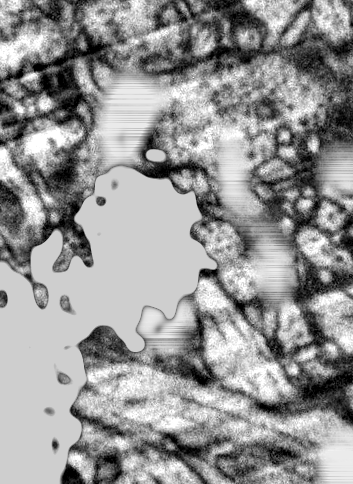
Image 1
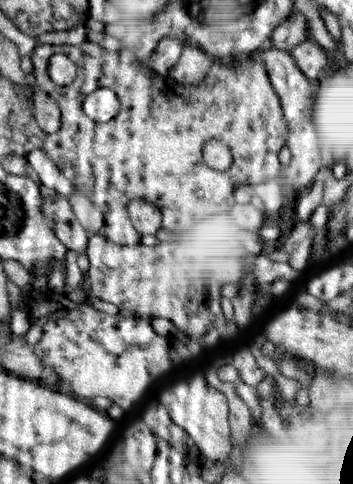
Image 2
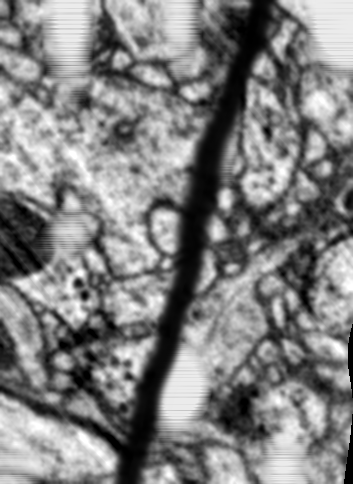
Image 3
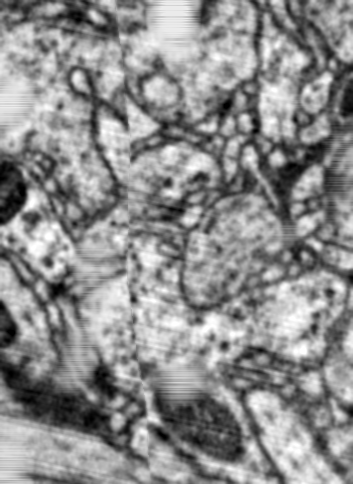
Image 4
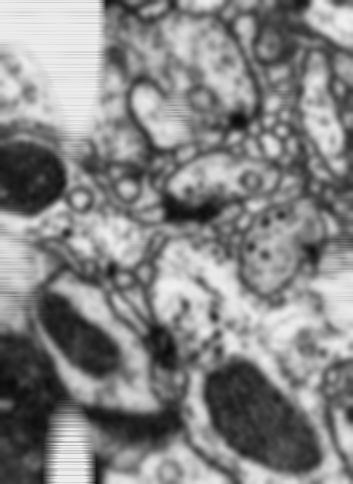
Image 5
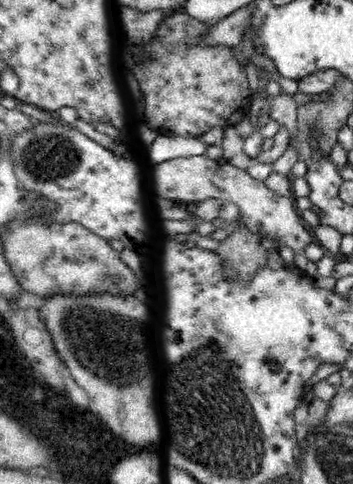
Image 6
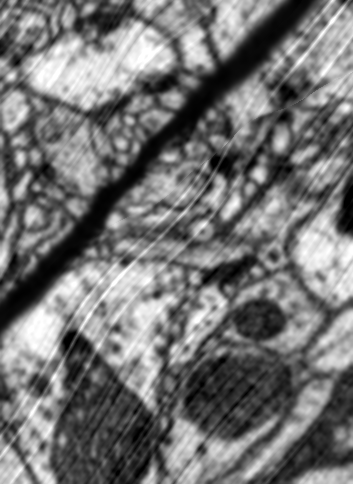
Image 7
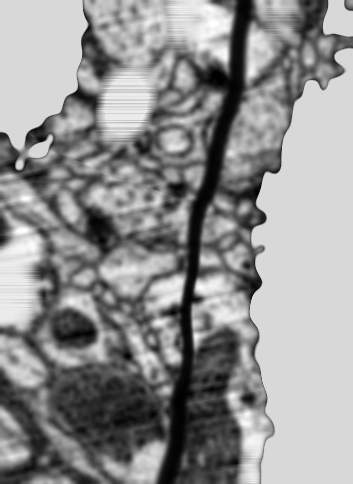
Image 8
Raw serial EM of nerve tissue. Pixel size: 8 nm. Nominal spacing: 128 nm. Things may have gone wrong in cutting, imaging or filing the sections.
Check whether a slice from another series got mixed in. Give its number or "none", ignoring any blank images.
none

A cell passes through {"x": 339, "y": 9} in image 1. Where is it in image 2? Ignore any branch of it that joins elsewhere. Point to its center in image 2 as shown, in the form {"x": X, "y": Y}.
{"x": 305, "y": 138}

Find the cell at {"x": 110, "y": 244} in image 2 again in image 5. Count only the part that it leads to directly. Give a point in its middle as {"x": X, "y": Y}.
{"x": 216, "y": 178}

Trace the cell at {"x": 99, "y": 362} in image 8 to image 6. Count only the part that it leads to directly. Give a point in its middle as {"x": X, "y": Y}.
{"x": 51, "y": 258}

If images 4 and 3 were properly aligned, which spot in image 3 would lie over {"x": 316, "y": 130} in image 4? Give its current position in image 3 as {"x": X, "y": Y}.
{"x": 308, "y": 220}

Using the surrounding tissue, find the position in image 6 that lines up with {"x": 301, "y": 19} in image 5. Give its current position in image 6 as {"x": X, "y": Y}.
{"x": 310, "y": 32}

